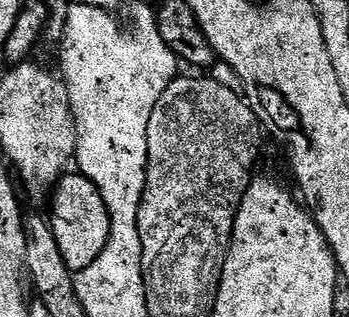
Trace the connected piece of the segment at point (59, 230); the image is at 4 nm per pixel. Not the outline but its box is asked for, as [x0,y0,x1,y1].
[52,174,110,273]

